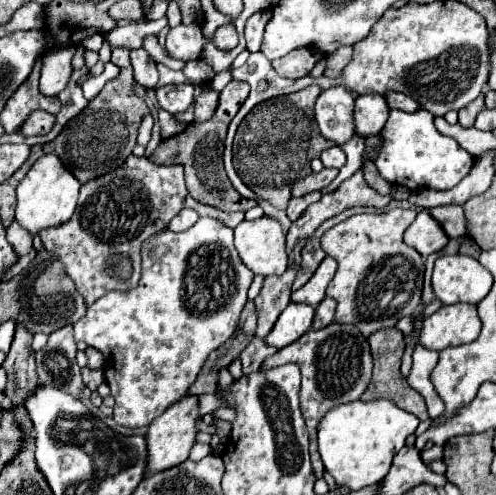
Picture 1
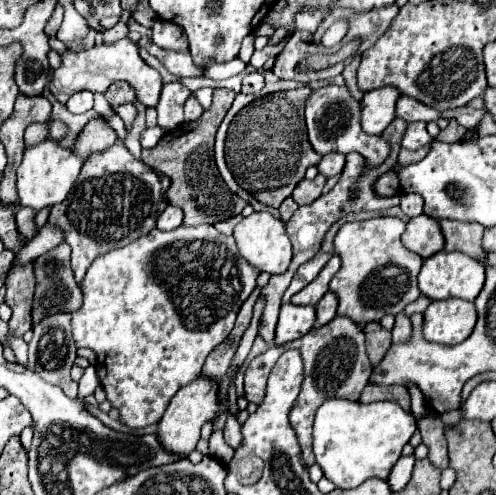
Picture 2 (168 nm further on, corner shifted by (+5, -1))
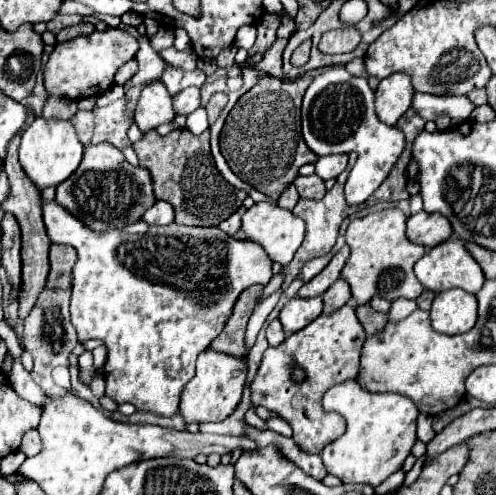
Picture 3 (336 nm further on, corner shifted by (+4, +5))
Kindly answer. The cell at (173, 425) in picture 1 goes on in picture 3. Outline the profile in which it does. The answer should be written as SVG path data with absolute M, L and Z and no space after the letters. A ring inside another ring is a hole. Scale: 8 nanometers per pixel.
M205 350L197 358L197 374L185 384L181 392L179 414L183 416L185 424L191 422L221 422L227 418L243 394L247 364L243 358L235 358L229 354L221 354L215 350Z

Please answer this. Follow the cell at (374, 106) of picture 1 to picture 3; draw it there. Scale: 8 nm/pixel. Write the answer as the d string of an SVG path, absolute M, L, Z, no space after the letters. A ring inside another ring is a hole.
M397 72L379 82L375 90L375 112L383 124L395 124L411 106L413 86L407 74Z

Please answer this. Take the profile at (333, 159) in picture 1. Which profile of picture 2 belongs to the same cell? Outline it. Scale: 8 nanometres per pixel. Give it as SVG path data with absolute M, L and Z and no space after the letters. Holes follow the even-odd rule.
M326 154L318 162L318 172L326 178L338 176L342 172L342 168L344 168L344 156L342 154Z

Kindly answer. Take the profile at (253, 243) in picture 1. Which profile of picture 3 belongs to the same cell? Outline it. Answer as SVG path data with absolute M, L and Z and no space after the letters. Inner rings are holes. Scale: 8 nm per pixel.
M259 202L243 214L243 232L247 234L249 240L259 242L273 262L279 262L281 266L285 266L293 260L297 248L303 242L305 222L301 222L301 218L293 216L289 210L281 210L275 202Z

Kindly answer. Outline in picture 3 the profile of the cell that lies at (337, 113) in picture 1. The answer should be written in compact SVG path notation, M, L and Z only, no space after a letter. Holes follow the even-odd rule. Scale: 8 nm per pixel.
M333 66L311 82L303 98L301 124L307 146L319 156L339 152L359 154L345 182L345 200L351 206L367 202L367 198L387 178L389 170L393 168L405 146L405 136L401 136L401 130L379 122L379 118L375 116L373 90L369 88L367 80L351 76L343 66Z

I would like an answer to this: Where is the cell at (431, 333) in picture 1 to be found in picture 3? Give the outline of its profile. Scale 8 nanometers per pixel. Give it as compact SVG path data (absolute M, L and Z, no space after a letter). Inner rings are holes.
M461 288L439 292L431 306L431 324L441 334L463 334L475 326L477 298Z

